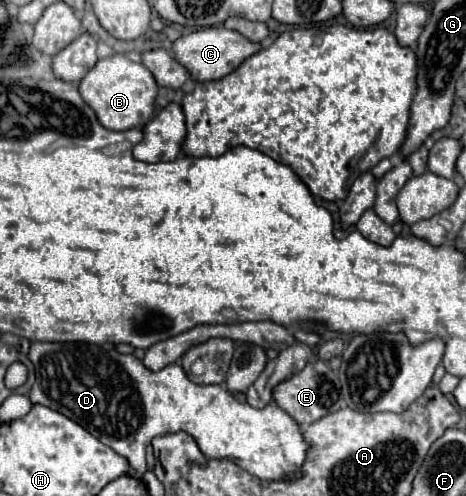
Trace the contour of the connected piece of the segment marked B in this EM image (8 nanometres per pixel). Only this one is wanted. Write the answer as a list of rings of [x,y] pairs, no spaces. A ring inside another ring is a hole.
[[[114,54],[110,58],[98,60],[96,66],[80,82],[80,94],[84,102],[96,112],[100,124],[108,130],[130,130],[142,128],[154,114],[156,100],[156,80],[140,62],[128,60],[124,54]]]

